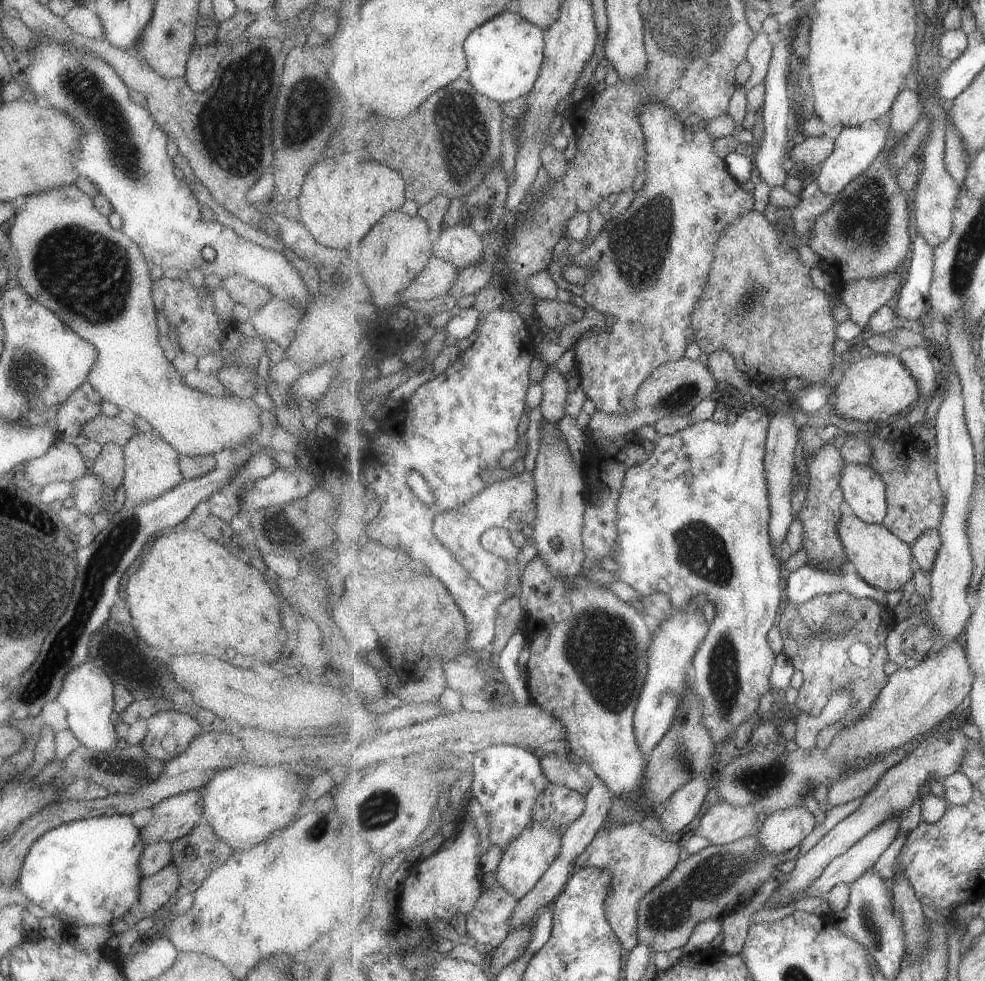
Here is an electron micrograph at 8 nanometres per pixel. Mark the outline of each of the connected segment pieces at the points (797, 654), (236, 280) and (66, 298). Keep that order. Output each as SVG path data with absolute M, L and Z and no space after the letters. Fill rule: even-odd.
M845 591L818 594L801 604L791 602L786 604L778 622L783 632L784 653L792 660L795 668L803 674L803 684L798 689L795 700L796 706L811 716L819 716L837 691L854 688L854 703L851 710L840 721L825 727L818 733L819 751L825 752L837 735L847 727L850 728L861 717L868 715L880 692L889 684L890 677L885 672L885 664L890 660L888 636L898 623L891 607L883 606L871 599L860 599ZM838 611L856 613L858 617L850 631L826 639L823 634L825 622ZM798 616L802 616L806 623L809 622L816 634L814 639L804 647L794 641L789 632L790 622Z
M238 274L222 278L222 287L234 304L245 306L251 313L258 311L273 296L268 288Z
M63 185L44 193L27 195L25 203L16 208L7 237L18 258L11 282L24 289L35 302L51 310L79 338L95 347L96 359L86 381L103 401L115 404L119 410L130 410L135 418L145 420L153 432L179 455L213 455L221 448L233 450L250 437L260 437L263 429L259 415L262 409L253 399L242 399L228 393L208 395L183 384L181 375L165 359L157 341L157 318L150 291L153 281L145 266L147 261L132 240L109 226L107 217L93 206L92 198L76 185Z

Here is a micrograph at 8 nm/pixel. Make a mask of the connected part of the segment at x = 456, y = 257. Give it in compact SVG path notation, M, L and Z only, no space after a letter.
M452 224L439 228L434 254L463 270L484 259L484 248L484 238L475 226Z

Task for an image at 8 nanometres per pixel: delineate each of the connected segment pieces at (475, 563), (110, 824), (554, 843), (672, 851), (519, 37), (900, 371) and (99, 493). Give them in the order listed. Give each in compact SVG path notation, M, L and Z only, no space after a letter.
M525 471L514 477L492 483L487 490L478 494L471 502L450 511L438 513L434 518L434 533L437 538L454 553L456 559L475 572L474 579L488 591L497 593L508 585L513 574L507 559L489 552L483 546L482 535L491 527L501 527L512 533L521 531L536 521L538 492L534 473Z
M111 815L111 816L100 816L93 817L90 819L77 819L68 823L63 823L62 825L56 826L55 828L49 829L44 832L33 844L29 847L25 858L23 859L20 873L17 878L17 886L19 891L25 895L29 902L36 904L39 908L42 908L47 915L59 915L63 917L63 922L65 928L69 928L66 923L67 920L71 920L75 925L87 925L87 926L101 926L105 932L113 932L110 927L116 920L123 920L124 916L132 910L132 908L137 908L139 891L138 886L143 878L140 868L139 859L144 849L144 842L141 840L139 831L133 823L131 823L131 818L129 815Z
M551 783L539 796L532 812L532 822L504 850L496 872L497 881L513 896L523 898L541 880L544 872L555 862L562 849L566 830L582 817L586 795L565 785Z
M607 820L605 826L597 833L589 848L578 858L576 868L603 867L614 874L612 891L606 902L609 922L617 936L629 952L640 943L638 937L640 900L644 899L656 886L669 878L675 867L681 862L680 848L674 838L652 836L639 822L617 825Z
M505 11L476 28L465 41L470 81L491 100L509 102L530 94L536 86L545 60L546 30L529 22L519 12Z
M864 351L862 358L849 366L830 400L830 412L842 418L851 418L859 422L885 422L891 416L907 410L921 395L920 382L900 359L899 352L891 355Z
M83 475L71 482L74 486L74 506L83 514L93 514L102 511L102 497L106 487L97 475Z

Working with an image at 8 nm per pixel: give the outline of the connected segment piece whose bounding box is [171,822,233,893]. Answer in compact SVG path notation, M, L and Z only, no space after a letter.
M204 822L196 824L186 835L175 839L171 846L171 864L177 867L181 891L192 893L233 851Z

